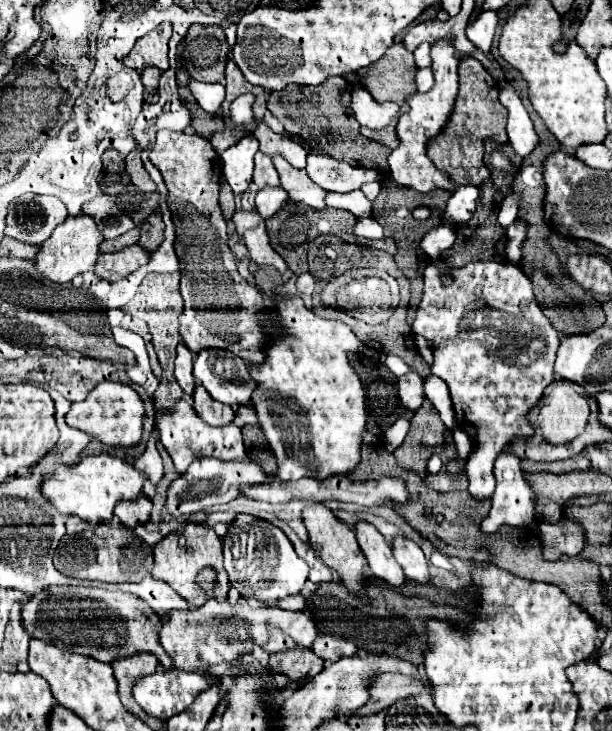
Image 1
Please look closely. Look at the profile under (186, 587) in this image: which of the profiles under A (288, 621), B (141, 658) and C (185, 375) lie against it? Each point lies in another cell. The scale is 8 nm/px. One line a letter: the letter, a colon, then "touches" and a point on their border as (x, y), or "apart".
A: touches (203, 604)
B: apart
C: apart

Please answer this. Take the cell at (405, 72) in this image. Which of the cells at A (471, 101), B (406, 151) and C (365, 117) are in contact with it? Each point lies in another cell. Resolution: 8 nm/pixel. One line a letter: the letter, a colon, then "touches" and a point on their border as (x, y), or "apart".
A: apart
B: touches (406, 101)
C: touches (377, 100)

